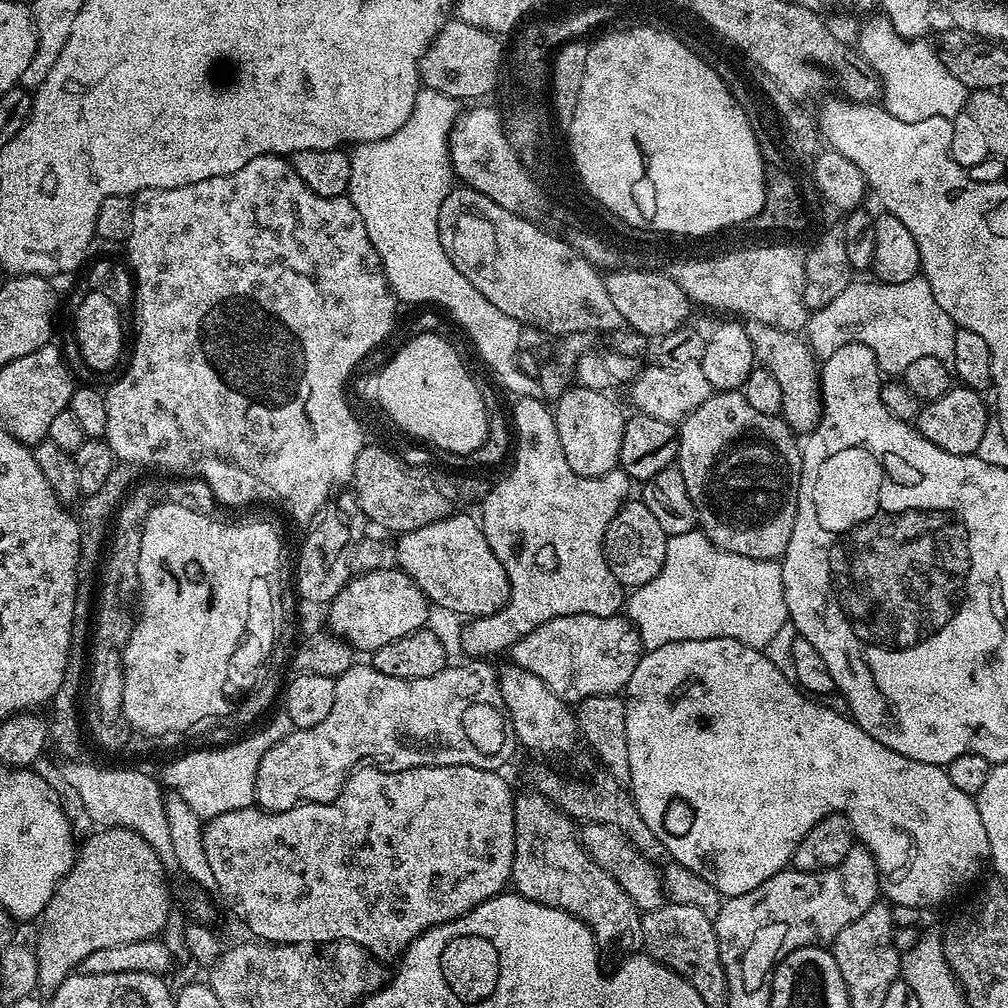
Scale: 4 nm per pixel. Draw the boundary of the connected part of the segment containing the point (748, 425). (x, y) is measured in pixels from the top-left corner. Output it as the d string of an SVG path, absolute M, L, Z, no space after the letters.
M713 391L712 395L706 398L706 402L702 402L702 406L698 406L698 410L694 410L687 418L680 421L678 439L680 442L678 467L682 474L682 479L686 482L686 494L690 494L690 502L694 502L699 531L708 536L710 542L714 542L714 546L718 546L730 554L742 554L746 558L758 558L759 560L780 560L790 542L790 534L794 534L794 518L796 517L796 507L798 506L796 489L800 487L800 453L802 448L791 426L780 416L761 414L760 411L754 410L754 406L750 406L750 402L746 402L743 391Z

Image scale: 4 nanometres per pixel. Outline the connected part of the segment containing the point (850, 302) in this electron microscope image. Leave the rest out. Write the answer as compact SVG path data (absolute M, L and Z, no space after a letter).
M916 275L901 284L882 284L871 282L872 284L859 284L853 282L834 298L824 308L817 308L808 317L806 325L806 339L815 355L823 358L834 354L847 344L865 344L870 351L876 355L876 361L881 373L896 372L903 374L906 366L914 362L914 358L938 358L945 362L951 361L954 354L954 338L956 337L957 327L953 324L950 314L938 306L934 294L930 290L928 281L923 275Z

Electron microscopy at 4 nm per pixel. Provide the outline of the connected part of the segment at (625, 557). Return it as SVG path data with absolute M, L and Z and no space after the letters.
M643 499L625 500L619 514L608 523L608 529L602 538L602 554L616 576L617 585L624 587L625 584L625 589L631 590L650 582L650 578L654 578L658 570L662 570L662 562L666 562L668 538Z

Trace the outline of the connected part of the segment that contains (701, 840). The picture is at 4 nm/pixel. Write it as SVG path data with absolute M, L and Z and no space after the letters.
M706 638L703 642L677 642L675 644L667 644L666 646L658 646L655 650L648 650L641 655L640 661L634 666L634 674L630 678L628 687L623 693L622 699L626 706L626 746L630 746L630 795L632 801L636 803L638 814L642 814L642 822L646 822L646 826L650 826L650 830L658 838L658 842L662 842L665 853L675 863L686 866L694 874L698 874L702 878L706 878L706 882L710 882L722 894L728 896L737 896L738 894L746 894L750 890L754 890L754 886L758 886L762 882L766 882L766 878L774 878L774 874L785 871L792 863L792 855L794 850L802 838L806 838L806 834L810 834L810 830L816 825L816 822L824 817L824 815L834 816L842 815L850 822L850 826L854 830L854 836L863 847L874 858L876 867L880 869L880 883L883 888L883 899L892 901L902 906L914 906L921 910L932 908L935 904L940 904L943 900L948 900L955 894L959 888L964 888L980 871L990 864L992 851L990 850L990 838L986 838L986 826L982 826L982 814L978 814L978 806L973 796L970 794L962 794L962 790L958 790L948 778L948 773L939 764L914 764L910 758L905 756L897 756L894 750L880 747L877 740L872 740L870 734L862 731L855 722L850 722L847 715L835 716L836 712L830 708L816 708L817 701L812 698L804 698L808 700L800 700L802 692L799 687L790 679L780 668L768 668L768 664L764 660L760 660L761 653L745 644L738 644L734 638Z

